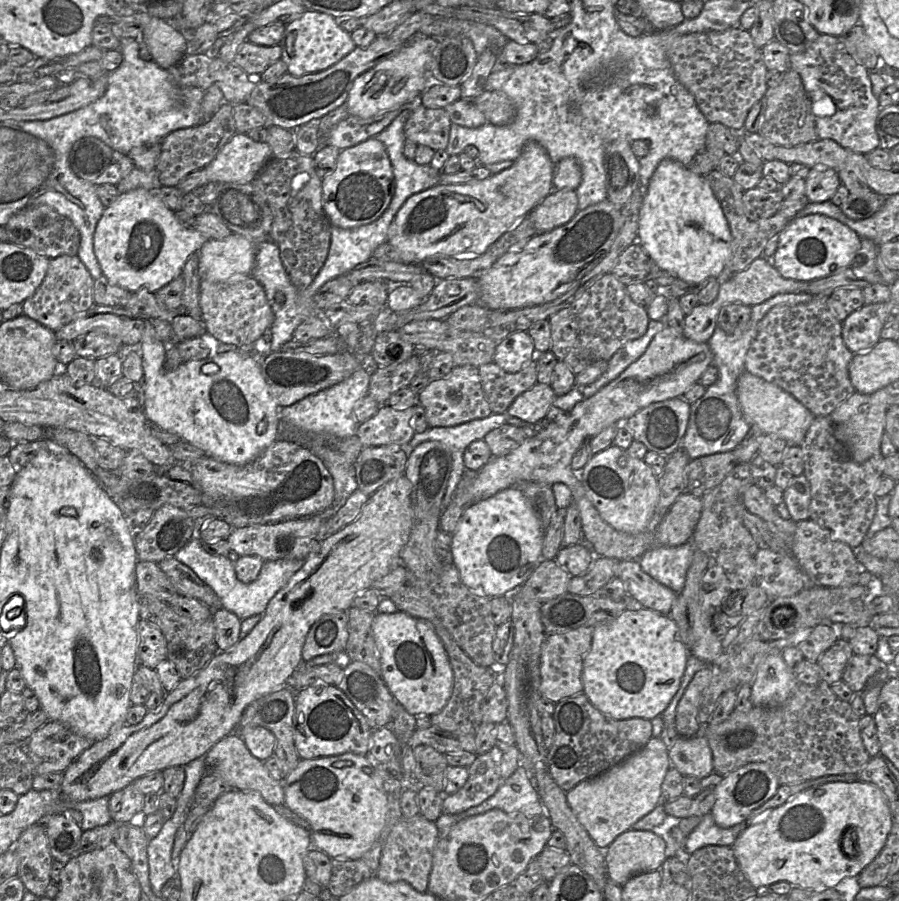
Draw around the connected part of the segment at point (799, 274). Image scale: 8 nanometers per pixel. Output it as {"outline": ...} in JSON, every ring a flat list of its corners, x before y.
{"outline":[[810,214,807,216,803,217,795,217,792,220,789,221,789,223,786,225,786,227,780,232,779,234,779,241,778,241,778,247,773,255,772,258,766,258,766,259,771,259,771,265,773,265,776,270,784,277,784,278,790,278,794,280,800,280,800,281,811,281,815,279,820,279,824,278,827,276,830,276,832,274,838,273,842,271,842,269,848,268,851,266,851,263,856,256,858,250,860,249,861,246,861,237,858,236,858,234,846,226,845,224,839,222,836,219,830,218,828,216,822,215,822,214]]}

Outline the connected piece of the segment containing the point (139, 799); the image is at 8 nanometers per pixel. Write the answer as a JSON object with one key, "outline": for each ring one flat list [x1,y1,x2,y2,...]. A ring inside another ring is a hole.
{"outline":[[134,784,111,794,108,797,108,808,112,821,120,824,140,822,144,798,145,795]]}

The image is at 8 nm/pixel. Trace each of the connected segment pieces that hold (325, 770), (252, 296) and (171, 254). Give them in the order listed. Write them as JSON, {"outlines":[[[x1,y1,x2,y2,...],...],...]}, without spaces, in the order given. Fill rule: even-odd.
{"outlines":[[[343,753,313,759,300,759,283,780,284,801,310,826,310,842,332,859,356,860,373,846,387,820,388,794,381,785,376,763,367,755]],[[235,274,225,282,202,279,199,292,204,328,222,344,236,347,253,346,274,321,274,312,263,287,250,275]],[[136,188,119,194,116,200,105,208,94,233,94,253,102,273,111,284,117,285,131,293,147,290,151,293,181,276,188,258,197,253,208,239,195,230,182,226,175,214,160,199,157,191]]]}

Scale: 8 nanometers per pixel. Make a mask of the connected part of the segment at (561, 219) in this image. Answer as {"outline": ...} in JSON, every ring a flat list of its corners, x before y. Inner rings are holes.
{"outline":[[554,189,527,216,537,234,549,232,569,222,578,212,578,197,575,190]]}

